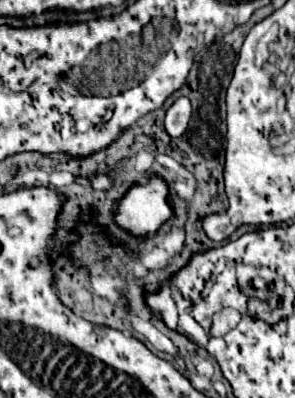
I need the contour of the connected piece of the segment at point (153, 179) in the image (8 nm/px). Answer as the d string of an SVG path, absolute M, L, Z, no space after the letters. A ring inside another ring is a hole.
M150 176L144 184L134 184L118 200L112 220L136 238L154 236L158 228L174 216L168 182L162 176Z

